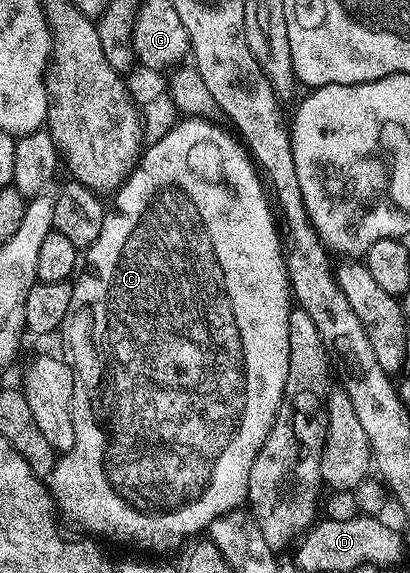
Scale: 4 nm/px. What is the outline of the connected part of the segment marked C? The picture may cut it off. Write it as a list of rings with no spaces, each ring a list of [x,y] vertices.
[[[184,117],[182,120],[176,121],[175,127],[169,132],[165,132],[165,136],[161,136],[161,140],[150,143],[150,145],[144,149],[138,164],[135,165],[135,169],[131,171],[131,175],[123,181],[122,186],[119,187],[117,193],[114,195],[114,198],[116,197],[115,210],[108,209],[103,215],[101,236],[97,236],[97,240],[91,246],[87,247],[85,251],[85,266],[87,262],[87,271],[85,271],[83,275],[80,273],[78,277],[74,279],[73,296],[69,300],[69,312],[65,316],[61,327],[63,346],[67,349],[65,358],[71,369],[75,371],[75,375],[73,376],[73,400],[71,401],[73,436],[75,439],[70,450],[58,455],[49,479],[51,497],[57,507],[58,513],[62,515],[62,517],[64,514],[73,525],[80,526],[81,529],[88,530],[91,534],[100,534],[101,537],[108,538],[111,542],[132,542],[133,545],[140,546],[143,550],[156,550],[159,554],[165,553],[166,550],[172,550],[172,552],[178,551],[188,540],[202,535],[199,533],[201,533],[206,526],[207,529],[214,527],[218,518],[225,516],[230,510],[240,509],[240,507],[247,502],[249,470],[253,468],[253,460],[257,460],[257,452],[261,452],[261,444],[265,444],[265,440],[273,428],[275,417],[277,416],[279,405],[285,392],[285,380],[289,376],[289,316],[293,309],[293,295],[291,292],[291,281],[287,279],[285,246],[281,241],[281,230],[277,225],[276,215],[275,218],[271,215],[271,208],[267,204],[267,196],[263,192],[264,185],[257,175],[256,165],[249,159],[248,153],[240,146],[236,137],[232,133],[229,134],[226,134],[226,132],[219,127],[219,124],[216,124],[214,121]]]

